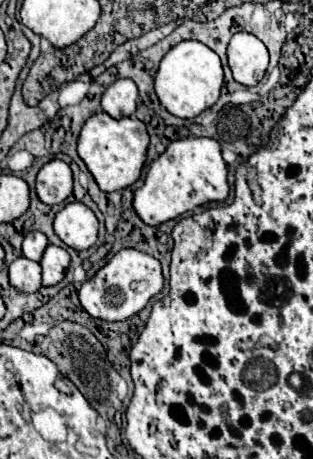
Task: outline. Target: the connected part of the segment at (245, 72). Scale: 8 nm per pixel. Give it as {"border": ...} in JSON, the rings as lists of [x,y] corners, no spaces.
{"border":[[[236,33],[228,45],[228,63],[238,83],[254,87],[266,73],[268,49],[256,35]]]}

